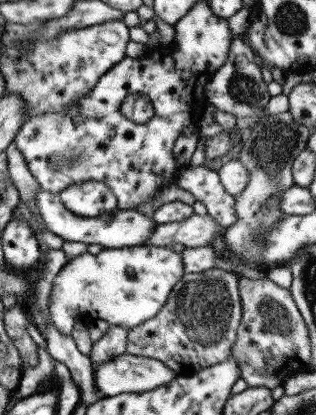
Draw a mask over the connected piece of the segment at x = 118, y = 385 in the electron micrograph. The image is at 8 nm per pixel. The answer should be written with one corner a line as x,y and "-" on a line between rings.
128,353
96,365
93,373
97,389
106,397
154,390
179,376
163,362

